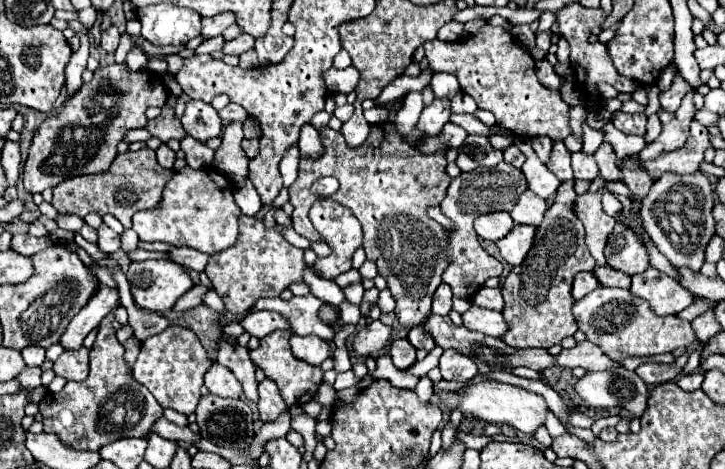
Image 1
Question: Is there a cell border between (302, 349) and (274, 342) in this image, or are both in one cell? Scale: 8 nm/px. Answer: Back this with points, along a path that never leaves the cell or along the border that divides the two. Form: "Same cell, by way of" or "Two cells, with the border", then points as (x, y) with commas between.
Two cells, with the border (292, 334), (290, 338), (290, 346), (293, 355), (295, 355), (297, 359), (305, 361), (305, 363), (314, 366), (321, 366)

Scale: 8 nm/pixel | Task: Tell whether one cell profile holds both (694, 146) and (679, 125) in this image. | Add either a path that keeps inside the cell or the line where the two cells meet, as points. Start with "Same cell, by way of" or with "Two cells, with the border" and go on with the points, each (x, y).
Two cells, with the border (642, 161), (656, 159), (662, 156), (663, 153), (670, 153), (675, 151), (675, 149), (680, 149), (688, 139), (690, 124), (694, 120)

